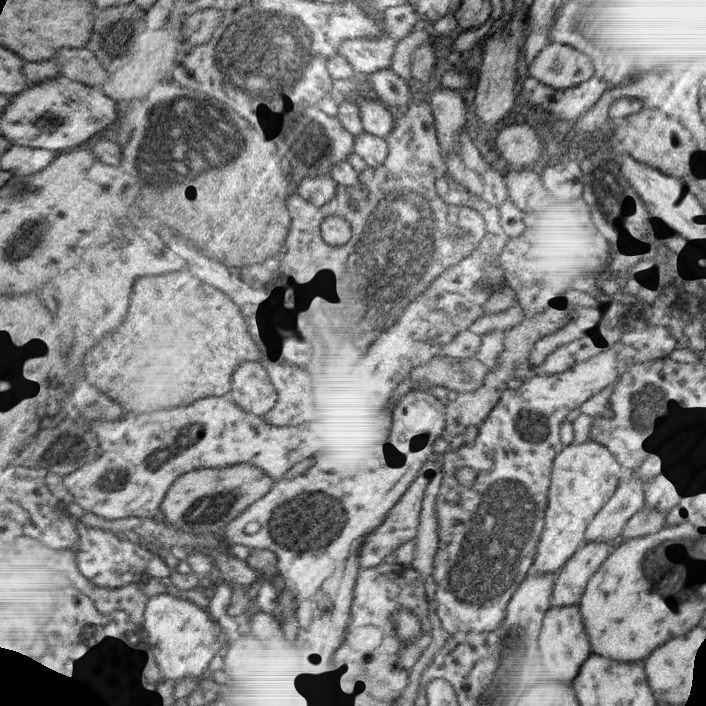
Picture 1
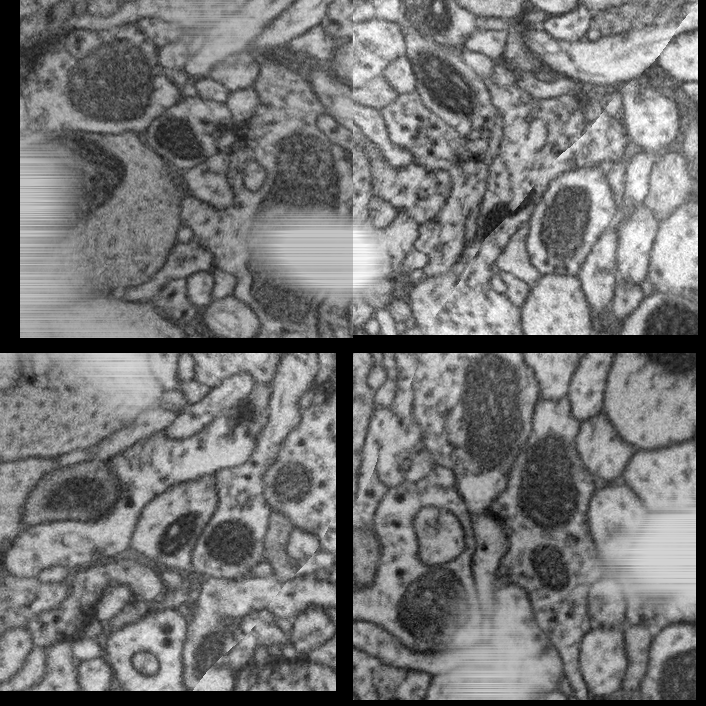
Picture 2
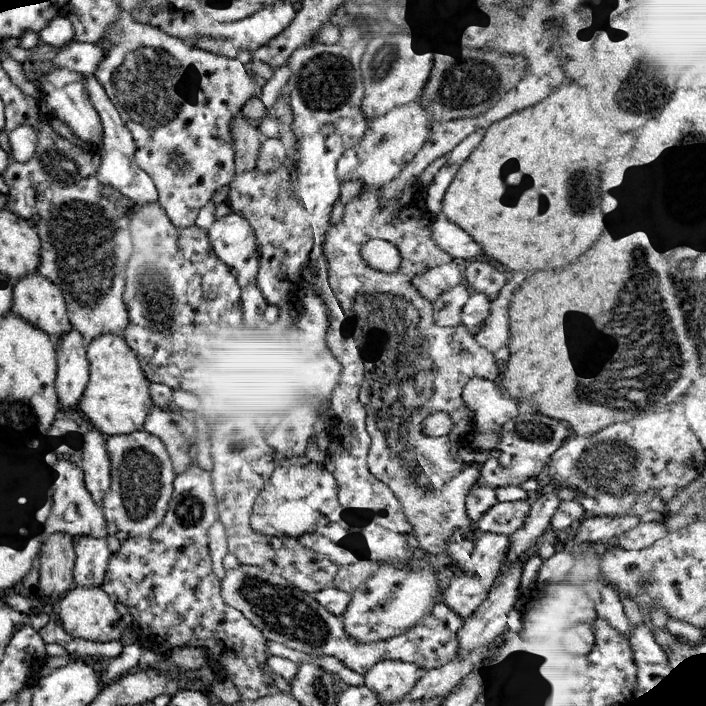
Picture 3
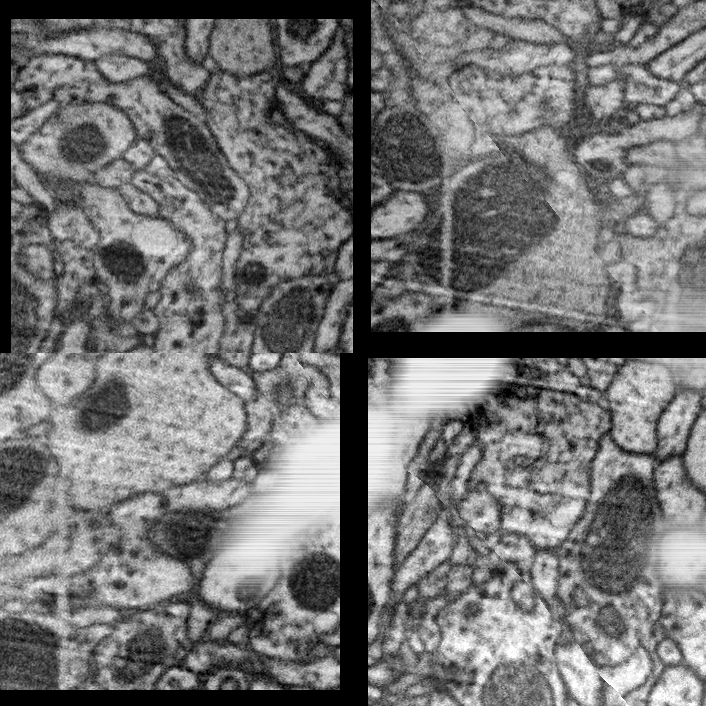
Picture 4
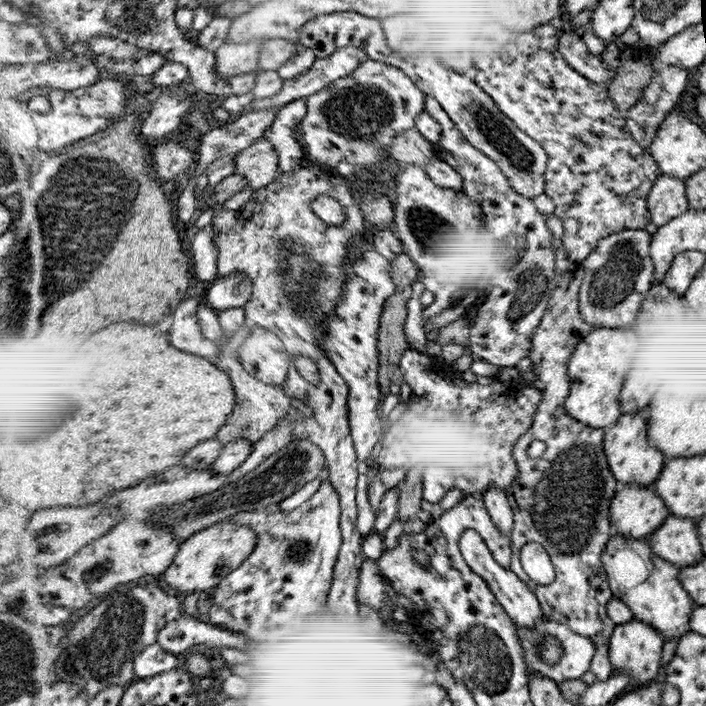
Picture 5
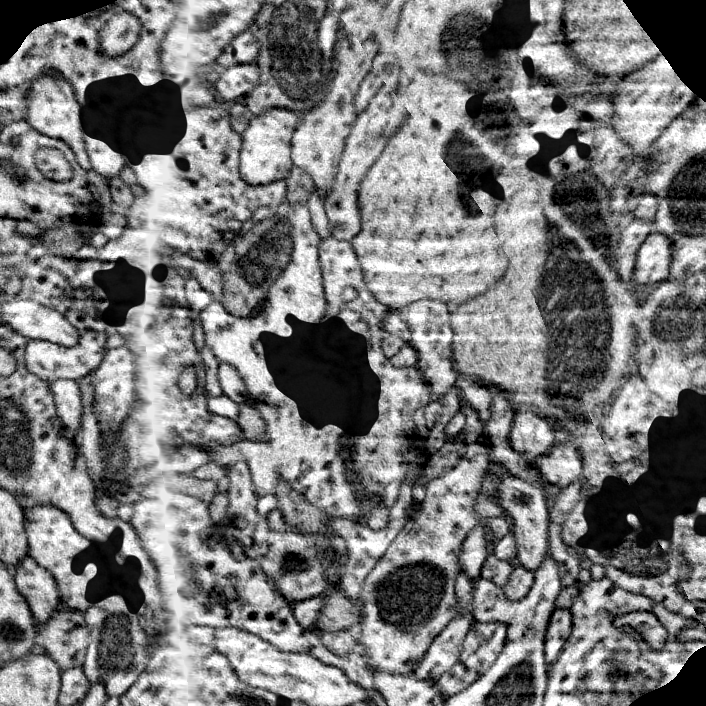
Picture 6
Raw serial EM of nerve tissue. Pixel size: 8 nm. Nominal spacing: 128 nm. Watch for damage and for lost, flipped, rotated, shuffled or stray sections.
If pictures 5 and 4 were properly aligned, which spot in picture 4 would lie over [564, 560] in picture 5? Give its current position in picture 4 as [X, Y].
[609, 592]

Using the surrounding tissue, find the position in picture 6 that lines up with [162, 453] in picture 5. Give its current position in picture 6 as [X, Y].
[373, 220]

